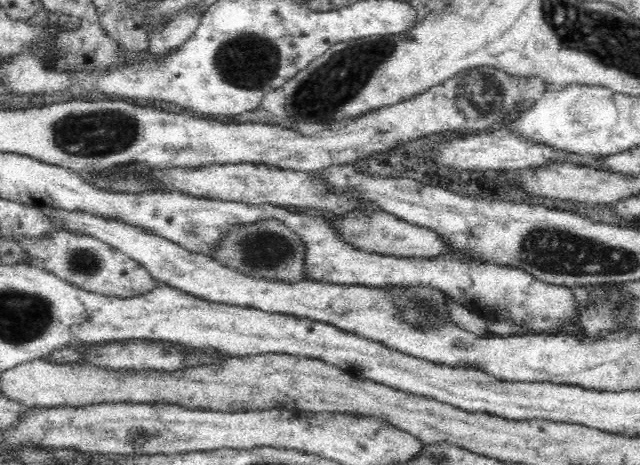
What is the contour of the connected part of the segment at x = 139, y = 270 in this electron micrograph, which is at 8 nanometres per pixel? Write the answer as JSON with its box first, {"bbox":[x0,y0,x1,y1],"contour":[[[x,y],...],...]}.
{"bbox":[16,232,154,298],"contour":[[[58,232],[40,240],[16,241],[32,256],[32,267],[45,269],[74,286],[82,286],[84,290],[132,298],[154,289],[154,279],[138,262],[89,234]]]}

